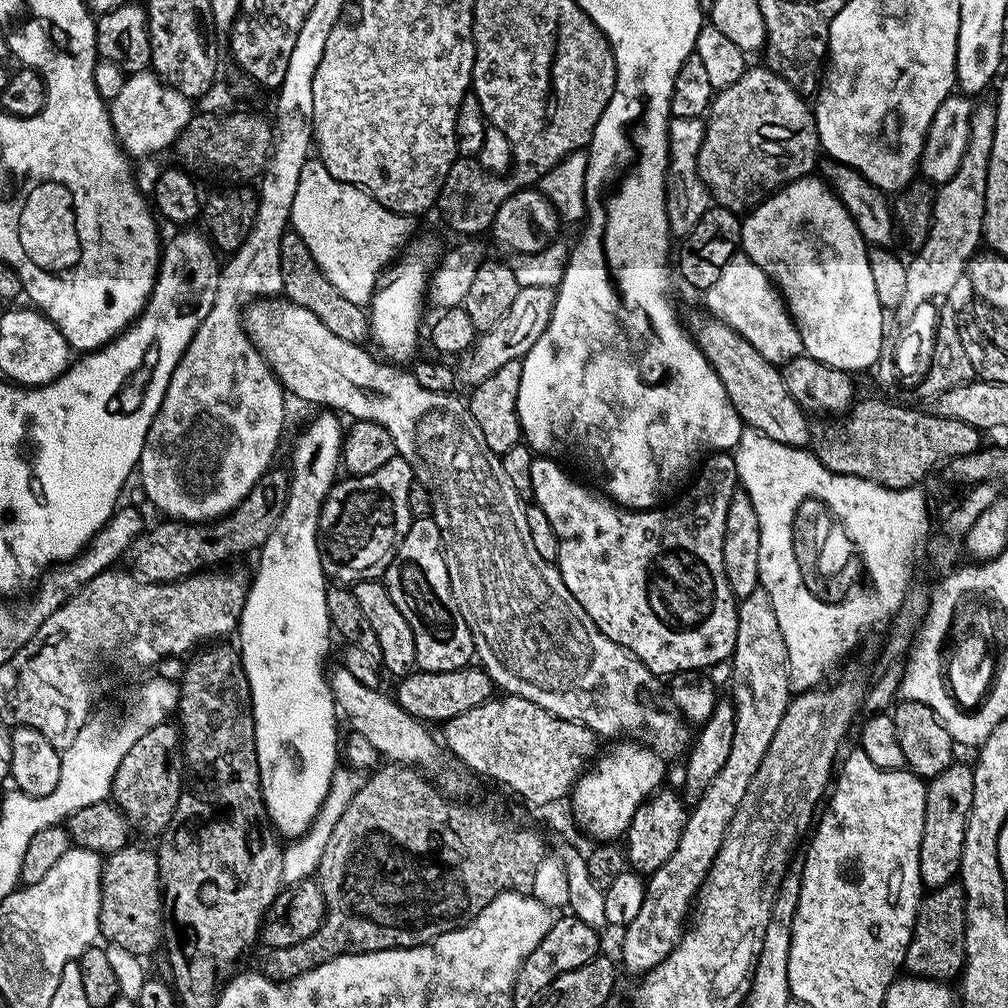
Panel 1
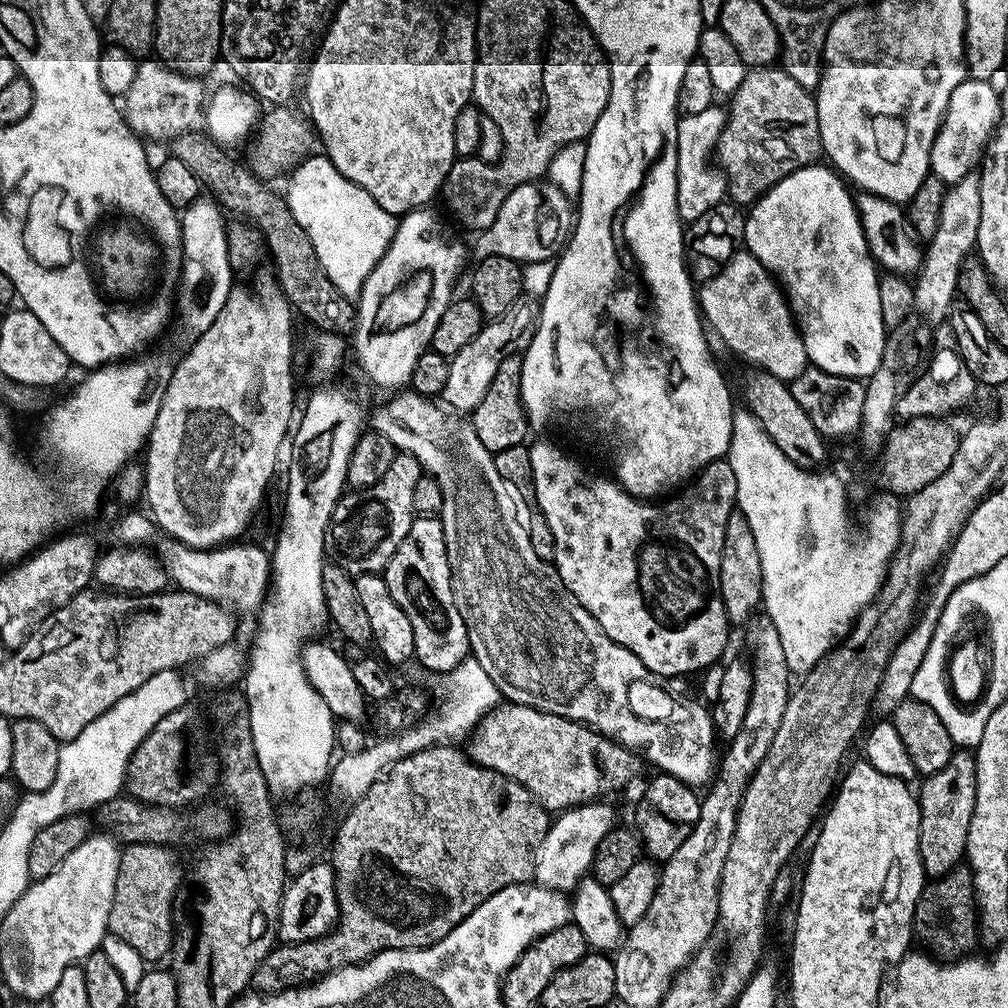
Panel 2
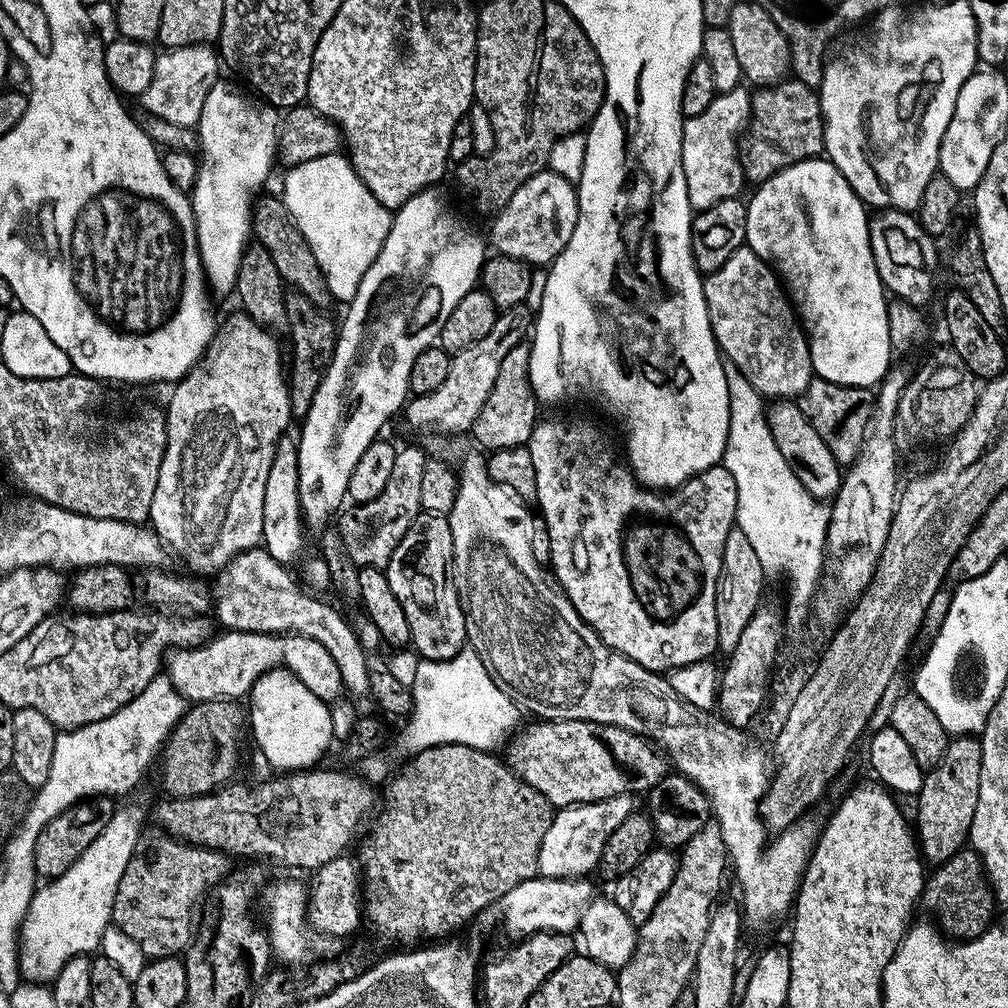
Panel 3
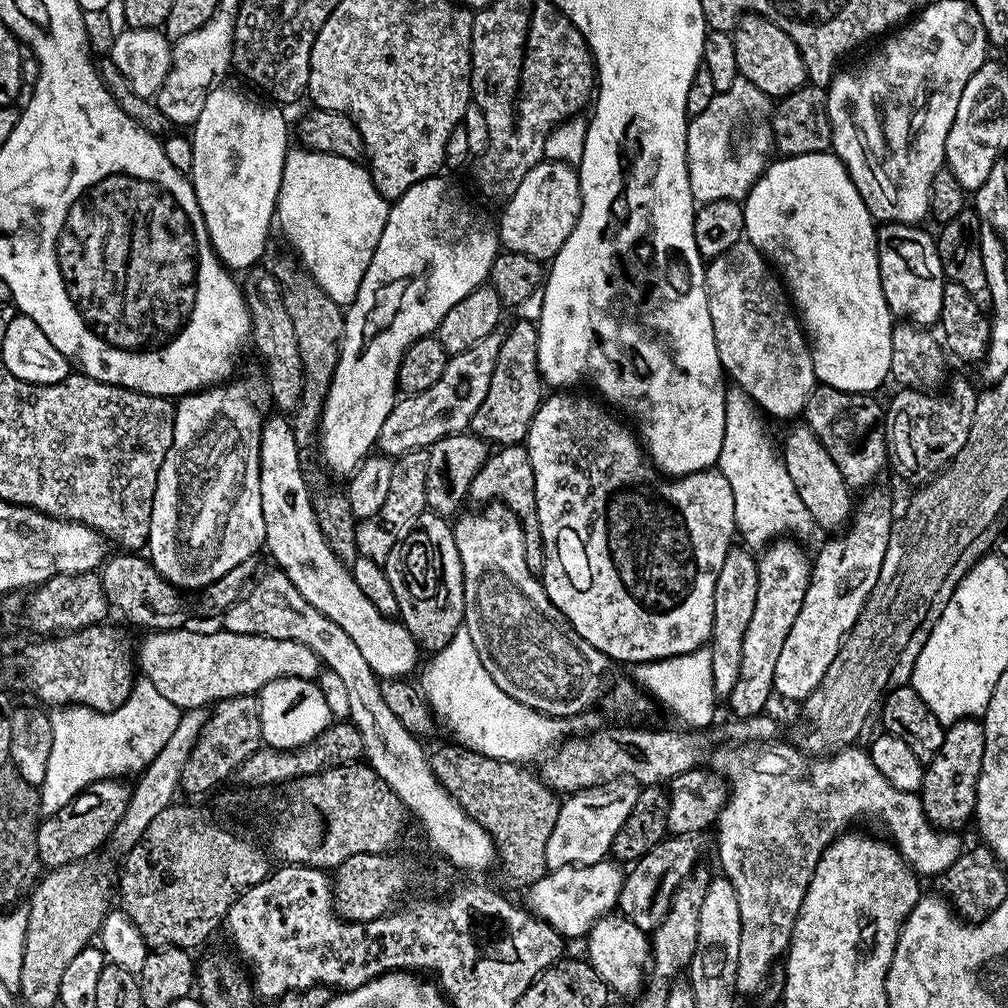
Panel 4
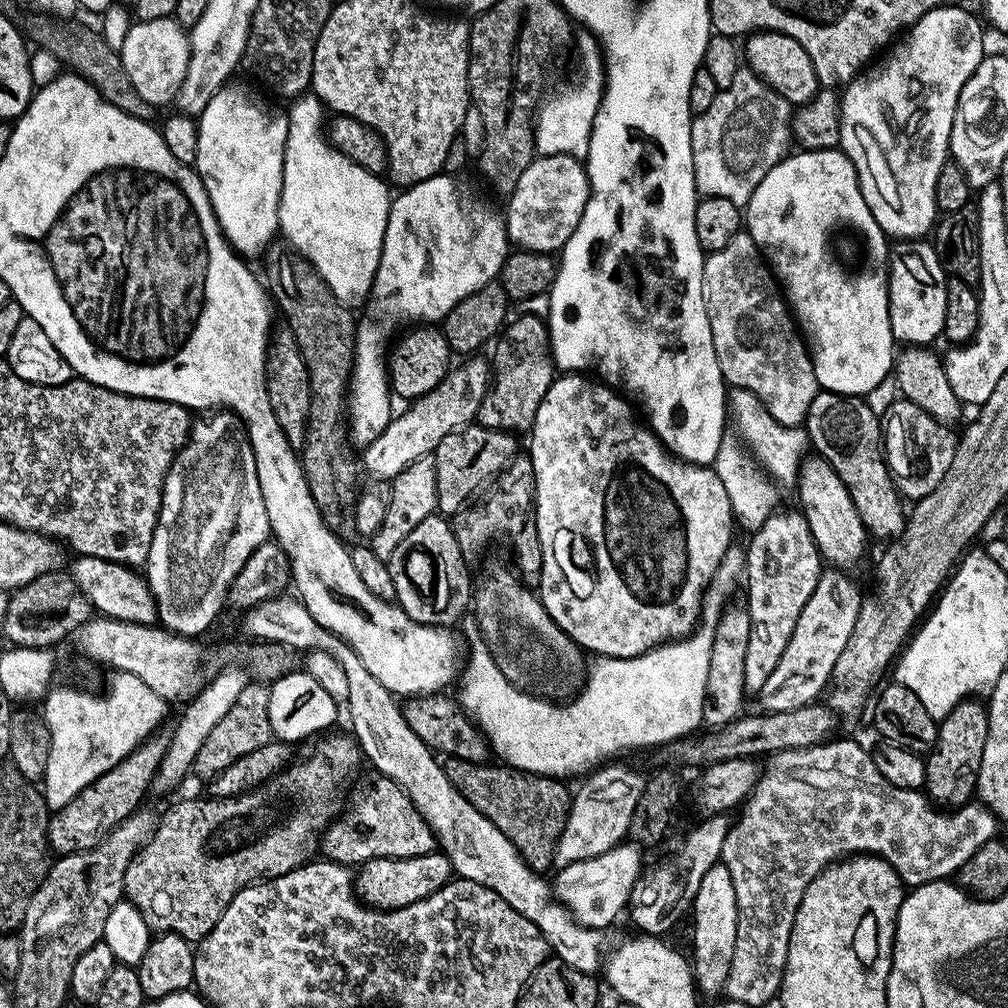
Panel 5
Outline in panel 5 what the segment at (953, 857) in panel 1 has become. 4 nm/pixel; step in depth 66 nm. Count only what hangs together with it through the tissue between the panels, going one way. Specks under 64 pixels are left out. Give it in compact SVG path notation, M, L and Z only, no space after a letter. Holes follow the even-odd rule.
M979 699L963 700L944 720L939 721L936 730L936 745L926 756L926 778L924 788L933 804L951 810L960 808L973 799L978 770L982 766L982 750L986 750L988 737L988 710Z

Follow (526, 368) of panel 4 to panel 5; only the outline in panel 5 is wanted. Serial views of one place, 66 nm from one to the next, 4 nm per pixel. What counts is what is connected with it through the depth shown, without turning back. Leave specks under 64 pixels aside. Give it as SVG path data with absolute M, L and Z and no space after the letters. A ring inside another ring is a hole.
M536 316L509 319L495 337L495 344L496 349L490 355L490 383L481 400L475 423L481 428L493 428L499 432L527 433L538 414L538 406L542 406L546 390L550 390L554 379L548 325Z

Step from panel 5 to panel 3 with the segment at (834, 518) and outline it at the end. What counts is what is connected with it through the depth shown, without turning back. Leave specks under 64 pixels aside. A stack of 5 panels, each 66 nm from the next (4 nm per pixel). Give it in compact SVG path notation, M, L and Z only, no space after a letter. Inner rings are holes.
M777 400L771 406L773 408L768 412L767 435L774 442L774 446L778 446L782 458L786 458L790 470L794 470L798 482L802 482L802 486L806 486L809 494L817 500L827 501L835 497L840 489L842 468L837 464L834 454L830 454L826 442L818 438L818 430L810 426L806 414L802 414L799 403L792 400Z

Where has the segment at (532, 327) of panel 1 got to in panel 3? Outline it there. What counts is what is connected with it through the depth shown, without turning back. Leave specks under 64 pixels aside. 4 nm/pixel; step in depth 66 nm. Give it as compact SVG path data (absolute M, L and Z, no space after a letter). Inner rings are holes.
M525 303L503 309L496 317L494 327L481 341L474 342L452 356L450 371L445 382L430 395L411 397L402 410L407 424L416 430L453 434L471 431L478 410L489 396L490 389L498 376L498 368L514 346L523 343L534 322L533 313Z

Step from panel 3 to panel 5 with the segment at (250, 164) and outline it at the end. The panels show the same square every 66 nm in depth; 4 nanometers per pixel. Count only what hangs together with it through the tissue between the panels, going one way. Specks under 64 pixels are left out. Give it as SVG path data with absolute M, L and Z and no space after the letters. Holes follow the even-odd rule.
M229 82L220 88L198 117L198 154L194 167L210 198L212 213L220 223L220 231L224 233L233 252L260 254L278 236L288 118L284 114L275 116L268 112L267 106L260 101L259 94L250 85L236 83Z

